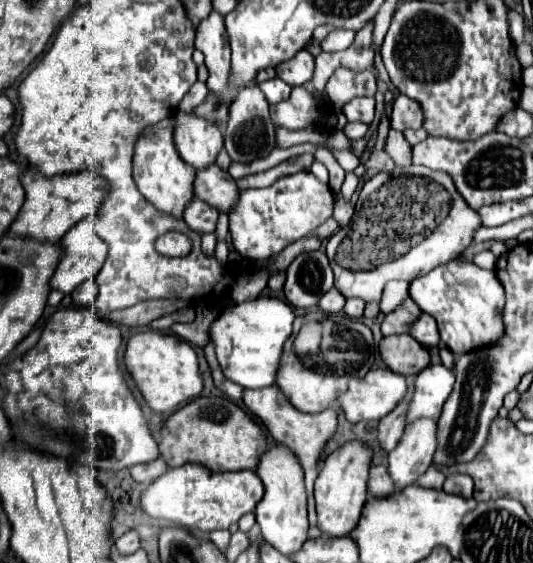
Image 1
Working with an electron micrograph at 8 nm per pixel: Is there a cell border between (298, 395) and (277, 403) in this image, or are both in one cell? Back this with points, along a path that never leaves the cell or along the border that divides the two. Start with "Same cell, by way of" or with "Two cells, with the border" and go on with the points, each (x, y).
Two cells, with the border (276, 385), (285, 393), (289, 402), (301, 412), (319, 413), (335, 406)

